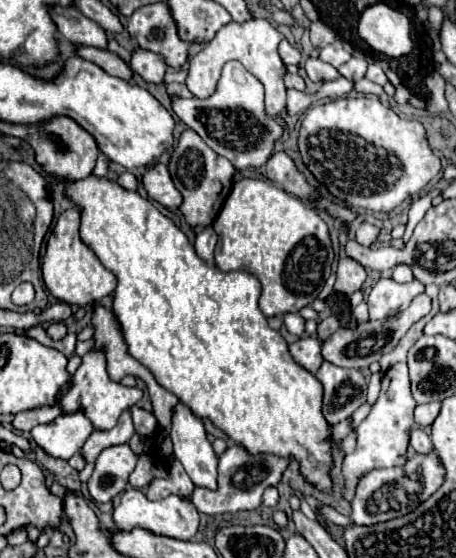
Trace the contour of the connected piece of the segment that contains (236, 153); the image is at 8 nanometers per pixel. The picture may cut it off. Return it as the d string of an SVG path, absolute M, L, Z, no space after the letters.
M229 61L227 73L221 75L217 91L207 99L173 99L173 111L187 127L191 127L201 139L219 155L227 157L237 171L245 167L265 165L271 157L273 143L281 137L283 127L277 119L265 115L263 109L263 85L239 65Z

